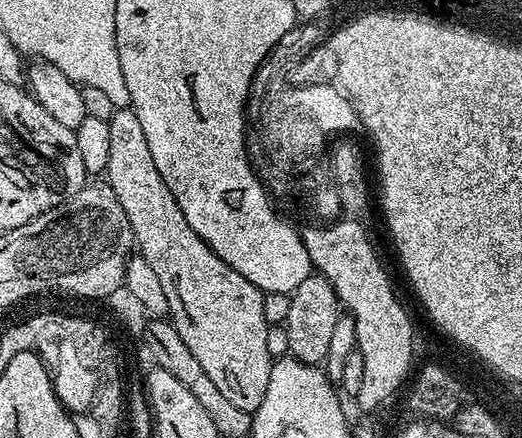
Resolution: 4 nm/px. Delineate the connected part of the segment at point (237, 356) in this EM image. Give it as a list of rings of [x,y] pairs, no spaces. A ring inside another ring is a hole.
[[[119,107],[112,111],[108,133],[110,155],[104,172],[105,182],[109,183],[112,193],[116,193],[116,201],[120,201],[124,213],[128,213],[128,225],[132,225],[137,254],[152,267],[161,282],[168,299],[168,315],[176,333],[184,337],[184,345],[188,345],[196,361],[200,361],[204,373],[208,373],[216,389],[220,389],[220,393],[224,393],[236,409],[251,413],[257,411],[260,401],[264,401],[264,393],[268,393],[268,377],[274,368],[274,359],[268,353],[268,329],[271,324],[264,317],[264,292],[252,285],[248,277],[240,277],[228,261],[220,261],[213,249],[198,236],[196,229],[188,225],[180,205],[176,205],[176,197],[172,197],[172,189],[164,185],[164,177],[160,177],[156,161],[152,161],[144,128],[133,107]]]

